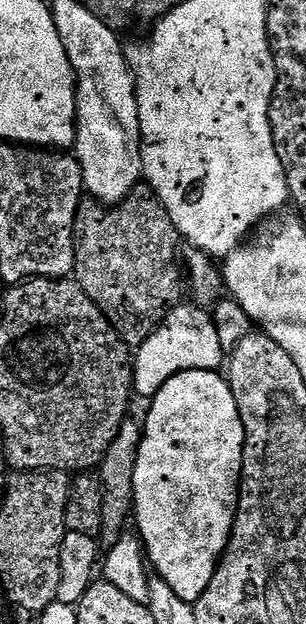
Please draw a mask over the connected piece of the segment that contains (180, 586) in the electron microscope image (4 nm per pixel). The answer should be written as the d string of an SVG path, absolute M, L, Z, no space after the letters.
M182 371L174 375L151 398L148 409L148 418L142 421L142 436L140 450L138 451L138 467L134 467L134 483L132 484L132 504L134 506L135 532L143 542L143 551L146 561L154 570L155 576L161 577L170 585L174 595L178 599L195 603L210 587L210 579L214 579L216 568L220 565L220 559L224 556L228 541L232 537L232 528L236 518L236 507L240 503L240 472L242 471L242 459L244 458L244 428L242 427L242 415L238 411L238 403L234 403L234 391L229 387L227 380L216 371Z

